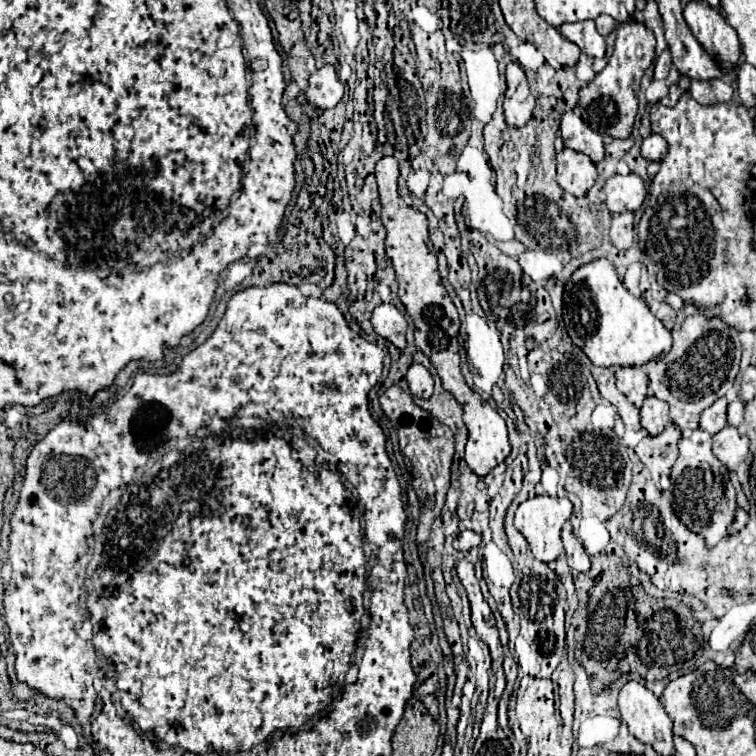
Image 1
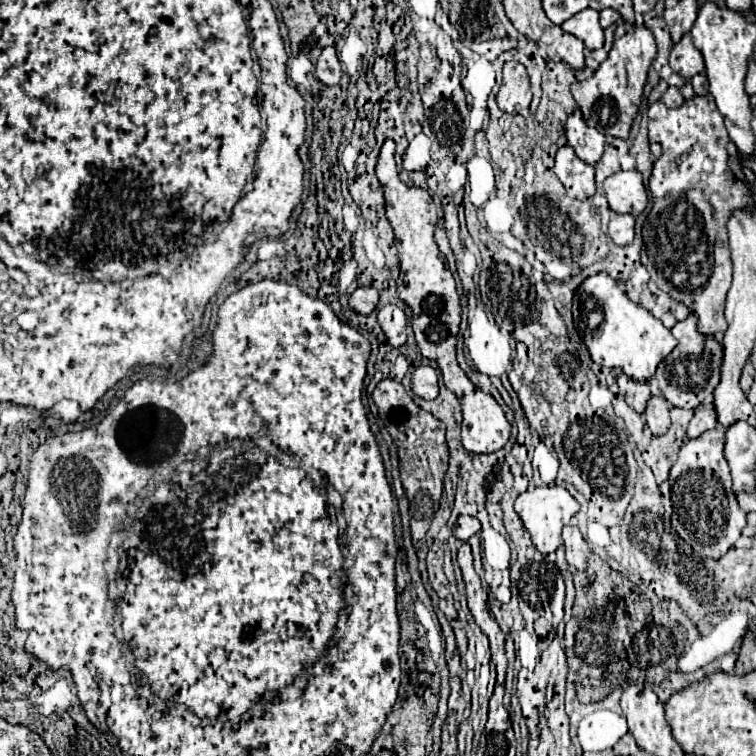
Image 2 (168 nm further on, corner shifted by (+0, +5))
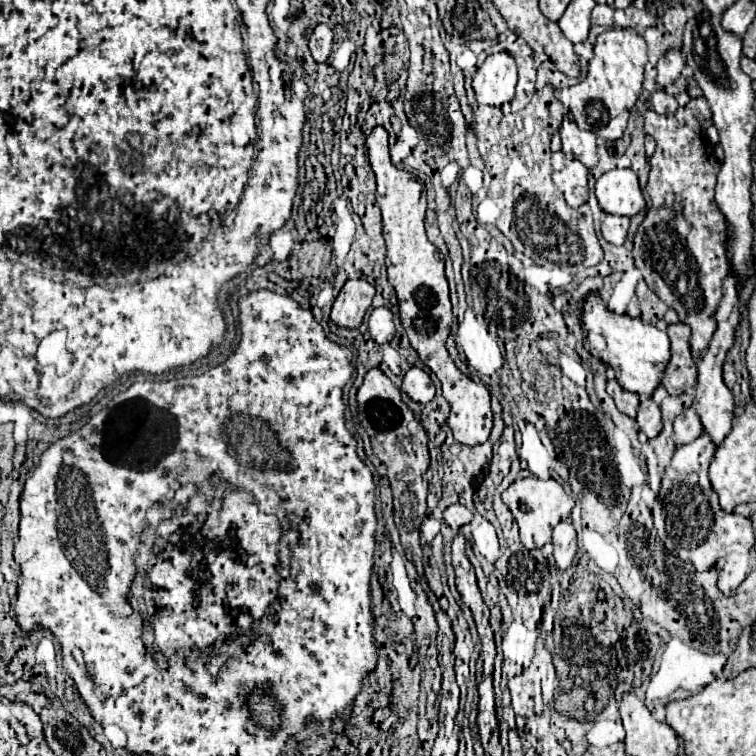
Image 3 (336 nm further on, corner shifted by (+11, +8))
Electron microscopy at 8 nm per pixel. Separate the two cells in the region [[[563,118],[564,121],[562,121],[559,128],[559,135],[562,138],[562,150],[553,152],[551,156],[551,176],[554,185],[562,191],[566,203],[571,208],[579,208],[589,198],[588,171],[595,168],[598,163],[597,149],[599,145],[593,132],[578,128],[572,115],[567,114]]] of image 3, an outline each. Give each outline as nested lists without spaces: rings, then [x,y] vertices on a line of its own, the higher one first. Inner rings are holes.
[[[565,115],[559,128],[562,138],[561,152],[564,152],[569,160],[579,160],[587,170],[592,170],[598,163],[597,138],[589,130],[578,128],[572,115]]]
[[[553,152],[551,156],[552,180],[571,208],[579,208],[589,198],[588,171],[579,160],[566,158],[564,152]]]

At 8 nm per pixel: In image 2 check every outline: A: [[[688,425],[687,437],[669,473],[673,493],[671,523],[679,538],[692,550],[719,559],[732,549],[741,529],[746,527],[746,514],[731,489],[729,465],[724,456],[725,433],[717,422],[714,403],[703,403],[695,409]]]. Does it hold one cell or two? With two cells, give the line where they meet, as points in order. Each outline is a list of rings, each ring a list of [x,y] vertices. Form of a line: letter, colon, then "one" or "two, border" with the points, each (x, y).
A: two, border (719, 425), (705, 430), (697, 436), (687, 436)

